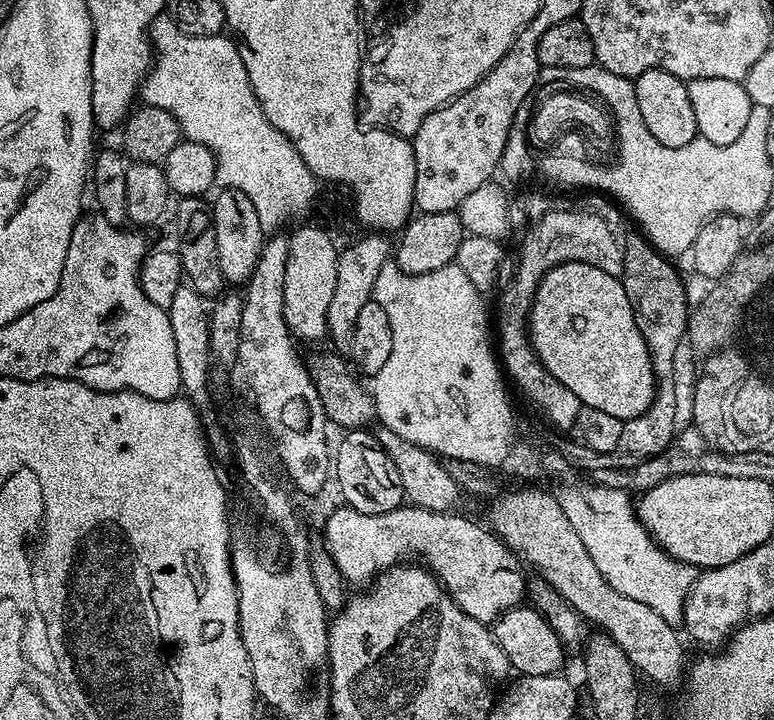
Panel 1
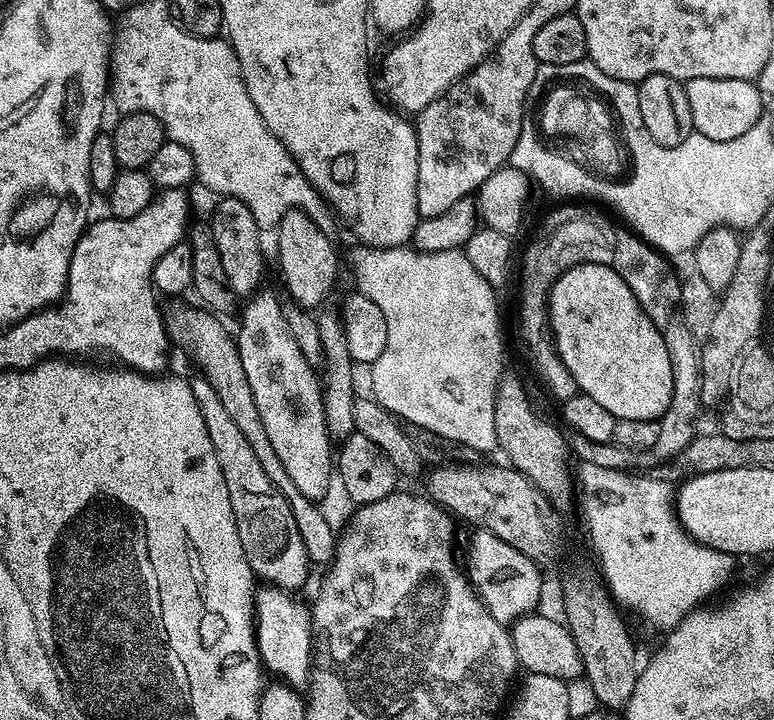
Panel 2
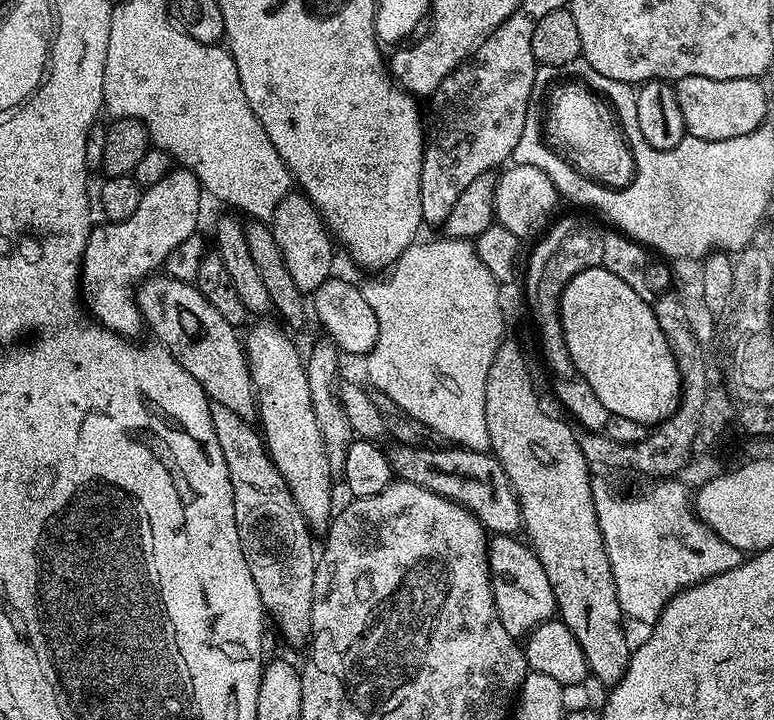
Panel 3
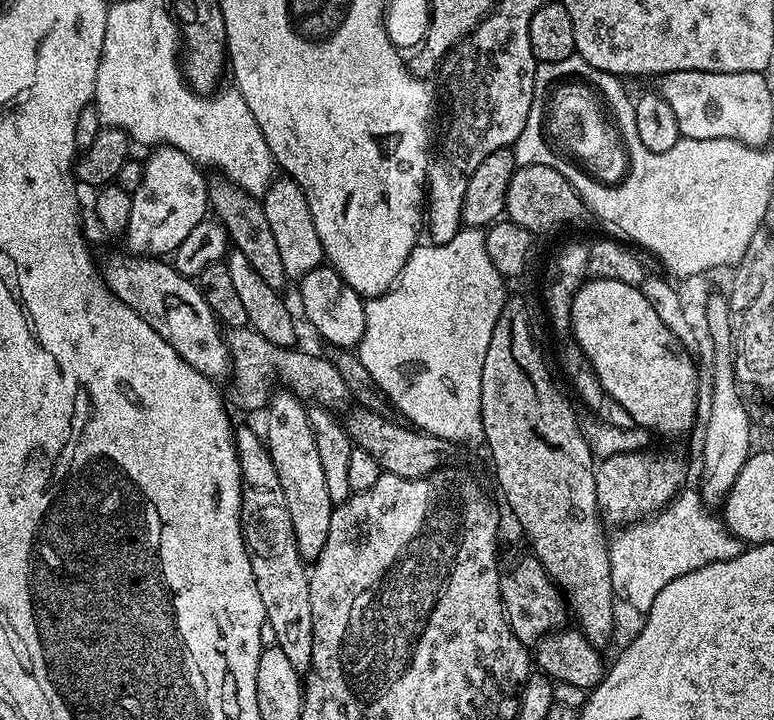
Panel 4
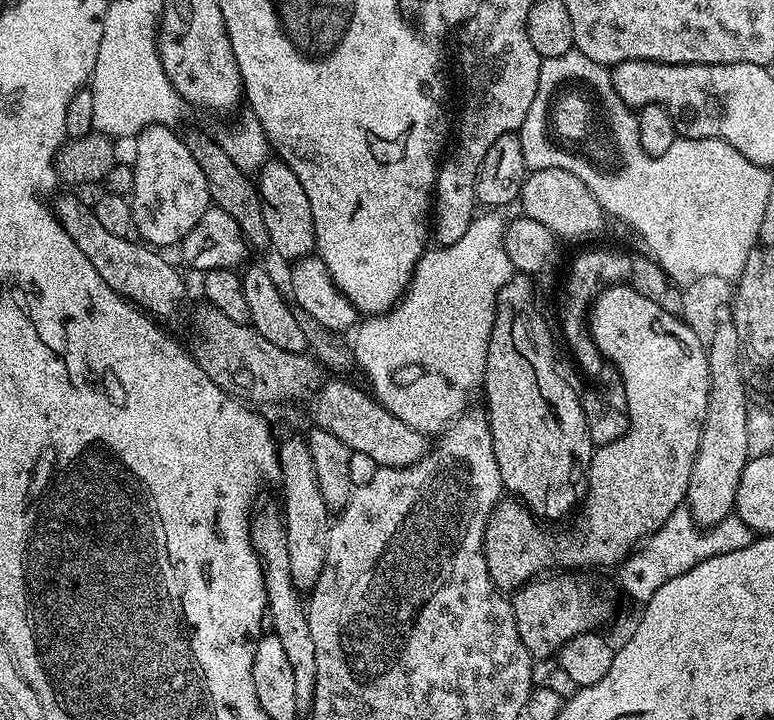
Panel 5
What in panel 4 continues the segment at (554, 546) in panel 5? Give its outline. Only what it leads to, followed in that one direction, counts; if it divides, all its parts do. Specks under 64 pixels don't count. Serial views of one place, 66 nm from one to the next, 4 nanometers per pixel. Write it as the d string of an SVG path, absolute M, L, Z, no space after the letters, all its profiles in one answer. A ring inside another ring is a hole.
M586 279L573 299L571 339L575 341L575 344L581 348L586 358L592 363L594 370L597 372L598 381L604 387L605 397L621 404L627 413L630 414L630 417L633 418L636 426L652 434L655 434L655 432L665 432L668 436L676 436L679 432L686 431L695 422L696 399L700 396L700 376L696 373L696 368L692 365L691 358L684 353L687 351L682 347L680 341L677 340L675 334L667 328L665 322L662 322L662 319L658 318L657 311L650 306L650 302L643 296L639 287L616 280ZM650 451L620 453L595 465L596 507L609 525L647 520L661 512L685 487L683 462L676 456L655 456Z

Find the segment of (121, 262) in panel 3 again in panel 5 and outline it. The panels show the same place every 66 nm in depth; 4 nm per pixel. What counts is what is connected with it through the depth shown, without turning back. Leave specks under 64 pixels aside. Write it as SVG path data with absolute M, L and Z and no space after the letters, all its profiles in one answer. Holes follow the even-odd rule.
M167 124L150 125L135 137L134 144L136 144L136 161L132 160L130 164L134 174L130 199L135 235L149 246L179 245L184 236L190 234L190 230L194 230L194 222L198 222L198 218L202 218L202 214L206 214L210 206L206 174L202 174L202 166L194 162L194 154L190 154L190 150L184 145L181 133L176 133L176 130Z

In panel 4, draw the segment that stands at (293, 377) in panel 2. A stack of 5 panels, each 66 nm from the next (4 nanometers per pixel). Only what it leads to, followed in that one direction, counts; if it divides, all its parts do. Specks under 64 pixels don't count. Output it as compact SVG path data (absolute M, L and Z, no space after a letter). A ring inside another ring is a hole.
M287 390L277 391L275 395L269 399L266 405L266 413L268 412L268 436L266 432L266 443L268 445L268 453L274 462L274 470L278 470L278 482L282 482L282 490L284 491L284 501L286 502L286 510L290 510L290 522L294 522L294 538L296 545L300 551L300 556L306 562L315 562L318 554L326 546L326 534L330 534L330 518L332 517L333 502L330 493L326 490L326 477L322 471L322 461L318 459L318 446L314 446L314 430L310 430L310 418L308 417L308 408L305 401L298 399L293 392Z

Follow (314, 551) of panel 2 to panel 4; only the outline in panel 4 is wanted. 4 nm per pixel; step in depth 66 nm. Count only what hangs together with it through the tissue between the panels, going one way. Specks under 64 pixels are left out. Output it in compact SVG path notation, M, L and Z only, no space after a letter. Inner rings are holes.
M135 254L123 255L116 256L113 260L108 260L105 264L102 264L104 282L108 285L110 291L123 304L130 306L130 310L137 312L161 338L170 342L170 346L174 346L174 350L180 355L181 360L190 362L190 366L194 366L194 370L198 370L213 382L219 381L219 376L227 377L230 372L228 341L222 331L220 321L210 310L210 306L206 306L206 298L202 298L199 287L189 277L183 276L175 266L163 259Z

